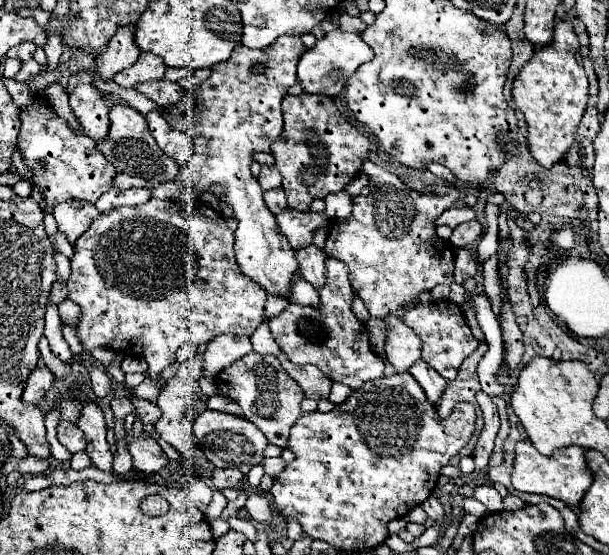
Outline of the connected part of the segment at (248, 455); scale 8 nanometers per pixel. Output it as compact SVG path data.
M205 410L193 420L193 438L215 468L239 468L243 474L249 474L251 466L261 460L263 448L267 446L267 438L263 436L263 432L249 420L211 410Z

